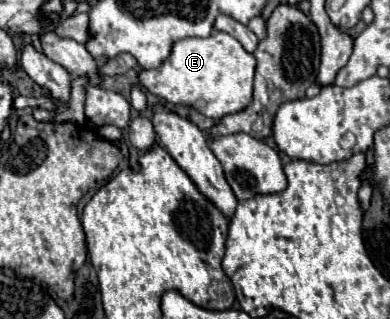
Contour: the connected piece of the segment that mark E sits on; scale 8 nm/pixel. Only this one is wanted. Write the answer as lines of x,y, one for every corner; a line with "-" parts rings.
214,30
208,38
184,38
172,48
172,54
156,70
144,70
140,84
154,96
172,102
186,104
210,118
224,118
228,114
244,110
252,100
252,80
256,70
254,54
246,52
236,38

